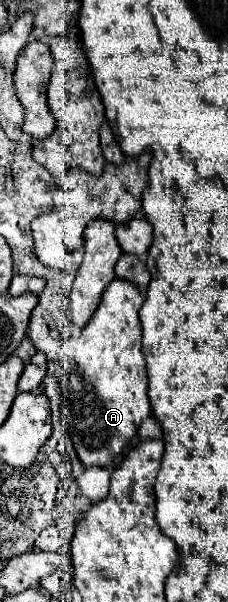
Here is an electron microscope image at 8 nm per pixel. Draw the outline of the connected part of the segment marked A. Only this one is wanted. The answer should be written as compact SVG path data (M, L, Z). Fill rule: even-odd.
M113 279L103 293L103 299L81 331L79 339L67 341L61 357L61 385L65 395L63 405L63 421L67 425L67 433L75 445L77 457L83 467L111 467L113 459L131 443L143 419L151 415L149 397L147 397L147 373L145 373L145 359L141 353L141 321L139 309L145 297L141 291L123 279Z

